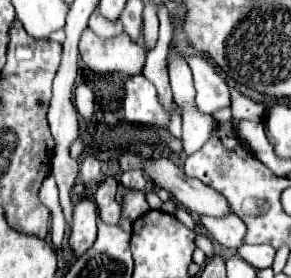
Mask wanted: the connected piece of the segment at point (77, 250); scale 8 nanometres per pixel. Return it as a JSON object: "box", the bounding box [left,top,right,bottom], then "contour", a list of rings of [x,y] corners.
{"box":[68,199,98,257],"contour":[[[82,199],[80,203],[74,205],[68,243],[76,257],[86,253],[96,241],[96,221],[98,221],[98,211],[92,199]]]}

